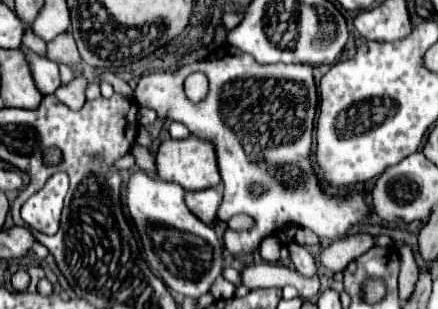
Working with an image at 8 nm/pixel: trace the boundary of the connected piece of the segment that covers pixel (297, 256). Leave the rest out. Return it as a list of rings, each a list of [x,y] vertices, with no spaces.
[[[292,242],[292,244],[288,244],[288,250],[290,250],[290,258],[292,258],[296,270],[302,276],[306,276],[306,278],[316,276],[316,260],[314,260],[314,256],[306,248],[302,248],[300,244]]]

